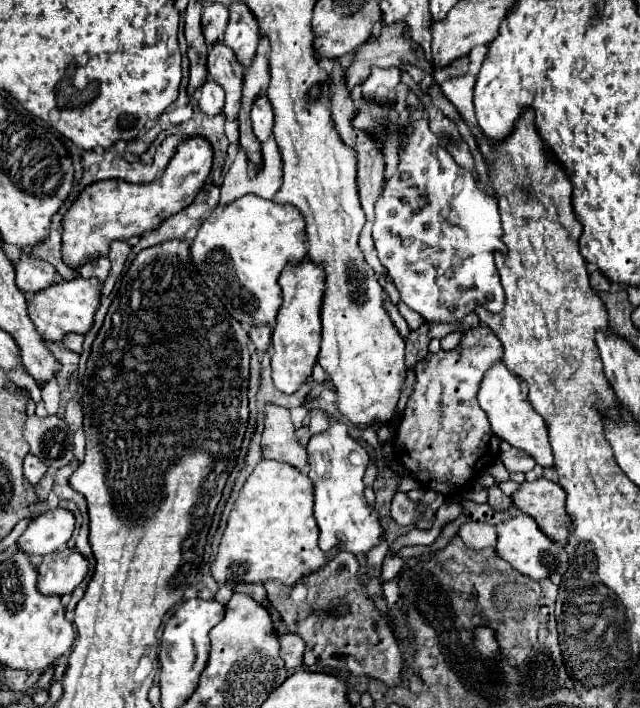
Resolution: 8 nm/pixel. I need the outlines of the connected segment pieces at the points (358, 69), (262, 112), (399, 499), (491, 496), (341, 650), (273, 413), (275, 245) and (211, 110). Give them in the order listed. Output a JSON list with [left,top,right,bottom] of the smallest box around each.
[[346,28,424,90],[252,96,274,142],[390,490,444,526],[488,486,512,512],[264,542,402,686],[262,404,308,468],[190,194,306,326],[198,78,224,116]]

